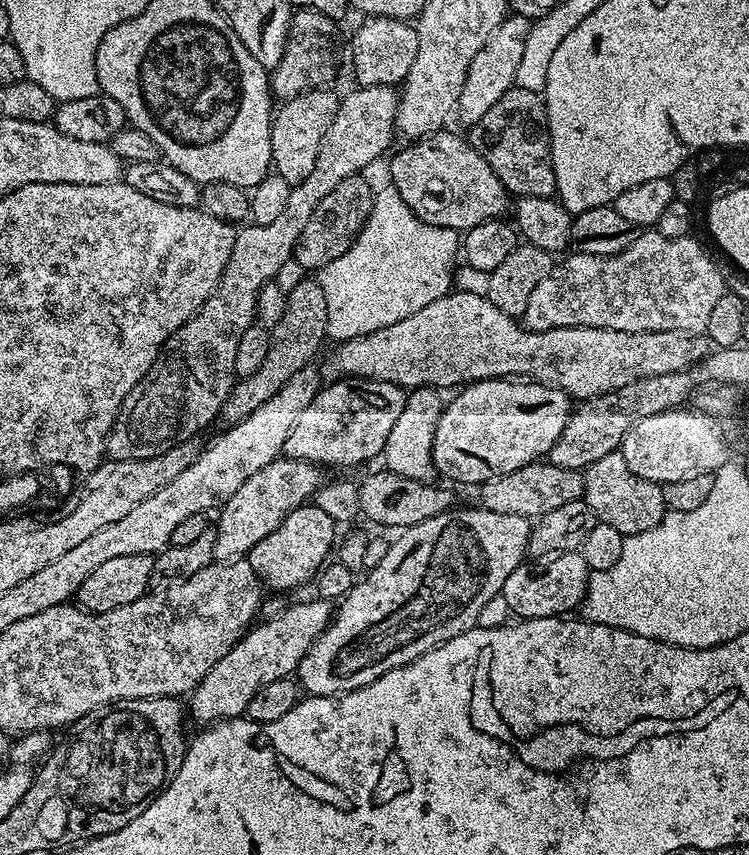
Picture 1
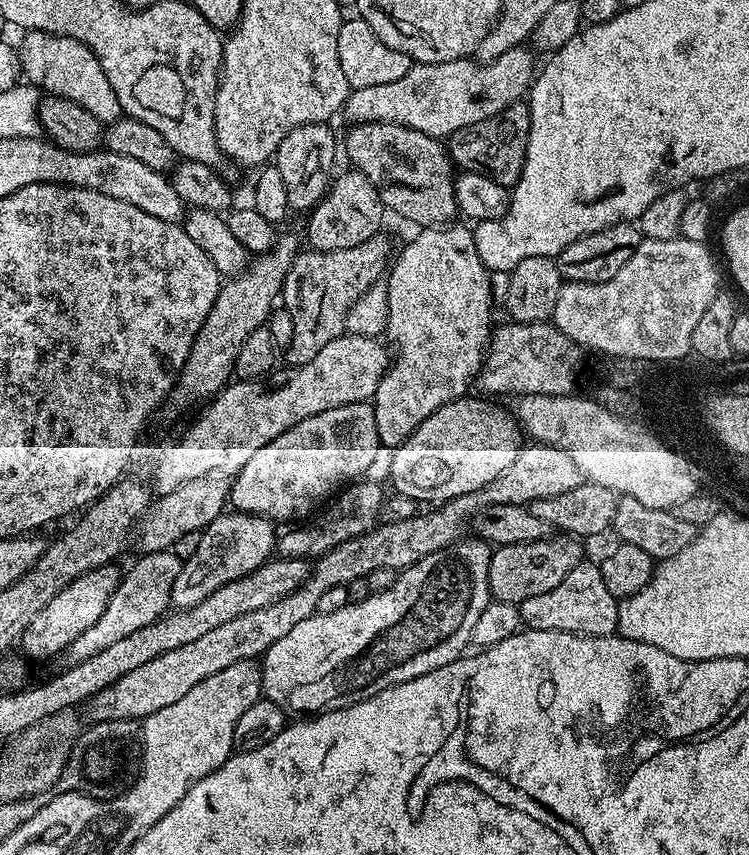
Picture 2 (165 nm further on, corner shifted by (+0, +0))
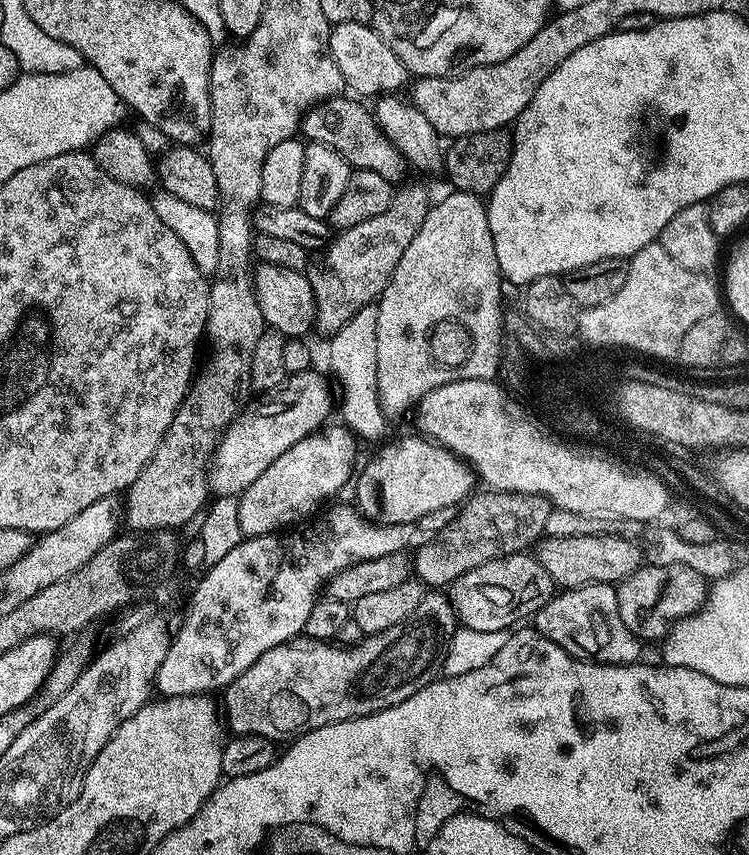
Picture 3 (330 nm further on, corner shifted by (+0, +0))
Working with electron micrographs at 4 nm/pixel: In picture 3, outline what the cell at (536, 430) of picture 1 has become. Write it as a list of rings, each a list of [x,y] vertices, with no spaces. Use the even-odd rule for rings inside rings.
[[[420,434],[415,435],[408,436],[397,444],[386,445],[364,469],[363,467],[359,469],[354,480],[354,485],[356,484],[354,504],[368,519],[381,524],[415,525],[416,520],[432,510],[439,510],[444,506],[457,507],[473,491],[473,469],[460,456],[431,438],[425,438]]]

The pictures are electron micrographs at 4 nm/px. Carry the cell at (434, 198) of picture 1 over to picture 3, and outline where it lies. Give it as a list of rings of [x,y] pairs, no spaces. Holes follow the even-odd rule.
[[[348,94],[333,96],[331,100],[317,104],[308,111],[302,121],[302,136],[305,141],[330,146],[348,164],[349,168],[365,168],[374,170],[374,174],[382,174],[393,186],[399,185],[404,171],[409,171],[410,165],[405,160],[394,142],[390,140],[384,131],[376,124],[376,117],[371,111],[368,112],[360,104],[359,99]]]

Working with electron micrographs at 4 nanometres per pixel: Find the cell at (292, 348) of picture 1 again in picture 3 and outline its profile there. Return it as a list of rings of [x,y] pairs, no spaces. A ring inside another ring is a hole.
[[[403,188],[393,195],[392,205],[384,213],[378,214],[378,218],[362,222],[362,226],[337,231],[326,247],[309,259],[306,275],[316,303],[314,328],[317,333],[337,333],[360,311],[367,309],[371,300],[372,303],[379,301],[398,262],[402,262],[402,254],[406,254],[406,246],[410,246],[422,222],[426,222],[430,207],[427,190]]]

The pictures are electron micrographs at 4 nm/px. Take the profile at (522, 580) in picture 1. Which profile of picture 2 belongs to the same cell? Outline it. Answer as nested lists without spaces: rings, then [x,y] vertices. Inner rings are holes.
[[[581,562],[546,594],[534,594],[519,604],[520,622],[528,630],[550,630],[551,632],[578,632],[582,636],[611,636],[618,626],[618,598],[610,594],[602,578],[599,563]]]

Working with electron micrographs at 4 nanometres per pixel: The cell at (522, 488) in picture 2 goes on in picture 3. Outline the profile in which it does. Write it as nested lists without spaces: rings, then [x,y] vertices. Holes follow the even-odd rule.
[[[483,491],[469,495],[459,505],[454,520],[436,535],[425,539],[425,544],[417,550],[416,556],[414,552],[414,576],[421,584],[431,586],[436,590],[451,586],[455,580],[462,578],[462,574],[466,574],[486,562],[497,560],[499,556],[512,556],[516,552],[531,549],[536,541],[545,535],[546,518],[550,517],[554,509],[551,500],[547,500],[545,496],[535,496],[529,492]]]

